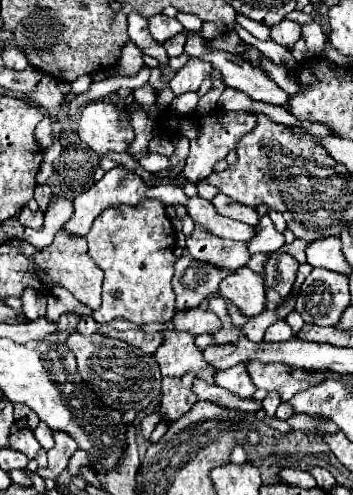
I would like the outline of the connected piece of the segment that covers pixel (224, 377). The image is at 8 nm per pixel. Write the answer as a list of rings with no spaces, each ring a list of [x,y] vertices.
[[[245,364],[233,366],[229,370],[219,370],[215,374],[215,384],[229,390],[231,394],[235,394],[239,398],[251,398],[253,392],[257,390],[245,370]]]

